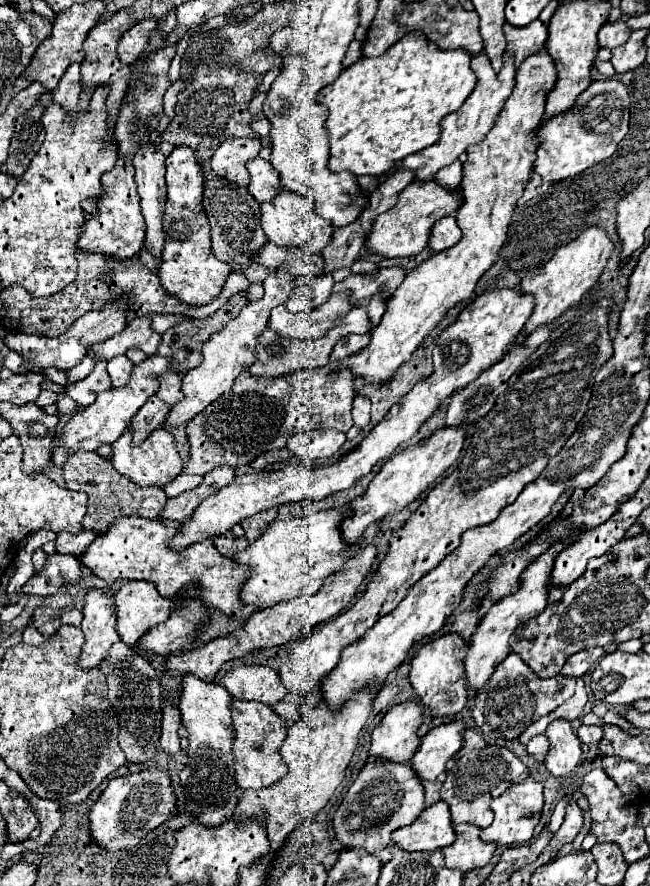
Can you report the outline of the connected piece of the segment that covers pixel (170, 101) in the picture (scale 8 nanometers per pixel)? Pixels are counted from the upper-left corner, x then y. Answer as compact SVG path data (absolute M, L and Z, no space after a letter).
M178 80L178 82L174 82L168 90L166 90L166 94L164 94L164 114L172 120L174 118L174 104L176 104L176 94L184 88L184 80Z

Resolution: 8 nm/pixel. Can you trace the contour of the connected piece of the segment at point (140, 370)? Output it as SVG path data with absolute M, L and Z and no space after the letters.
M154 354L150 358L146 358L144 362L140 362L138 366L134 366L130 384L124 388L114 388L114 390L106 390L100 392L96 402L90 404L84 412L78 412L58 434L60 446L64 446L68 450L68 454L76 454L76 452L94 452L98 446L102 444L112 444L116 442L122 432L128 428L132 416L140 410L140 406L158 390L158 376L156 374L164 374L168 372L168 360Z

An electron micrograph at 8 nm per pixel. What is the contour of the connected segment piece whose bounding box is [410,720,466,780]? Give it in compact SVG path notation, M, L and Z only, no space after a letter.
M452 720L448 724L440 724L432 728L422 738L420 748L410 760L416 774L422 780L436 780L444 772L446 762L462 748L464 730L466 730L466 724L462 720Z

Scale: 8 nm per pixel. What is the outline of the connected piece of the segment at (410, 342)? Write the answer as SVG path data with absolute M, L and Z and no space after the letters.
M542 46L536 54L526 56L518 66L514 92L498 114L494 128L480 144L466 150L468 160L464 162L464 178L460 184L464 204L456 212L456 220L462 230L460 242L448 250L432 254L426 262L406 274L404 284L390 298L382 322L372 330L370 344L342 362L354 376L362 376L368 382L390 378L404 362L410 360L422 338L444 318L444 314L456 302L466 300L472 294L478 278L498 260L498 252L506 242L516 200L522 196L534 168L536 148L540 144L536 132L542 124L546 96L554 88L556 80L558 72L546 46Z

